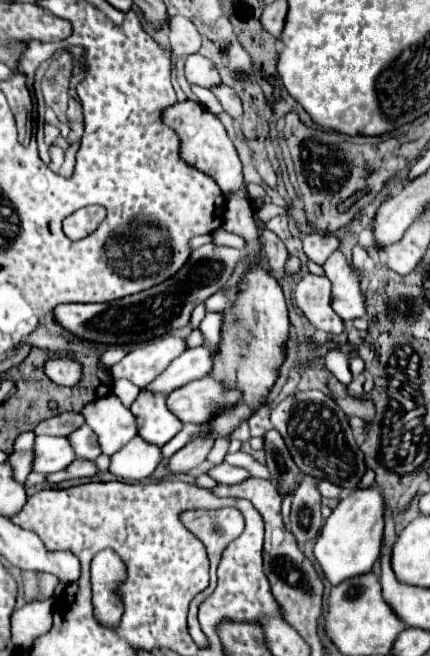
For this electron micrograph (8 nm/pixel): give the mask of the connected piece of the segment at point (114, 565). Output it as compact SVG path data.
M102 550L91 562L94 616L106 628L116 628L122 616L122 604L112 594L112 586L124 580L124 564L112 550Z

